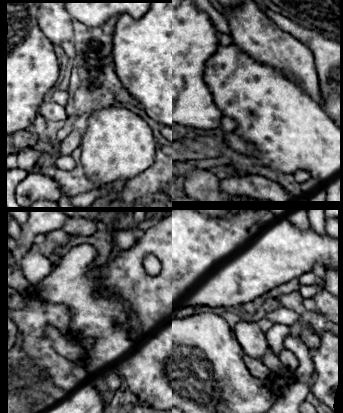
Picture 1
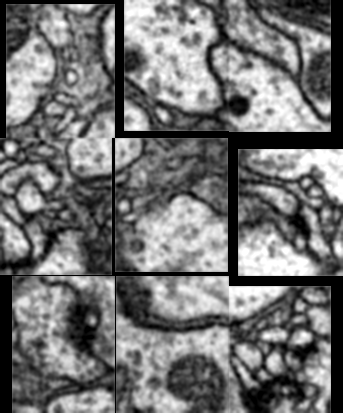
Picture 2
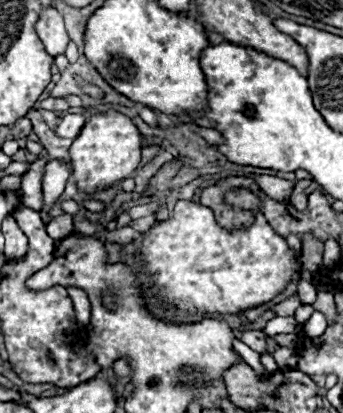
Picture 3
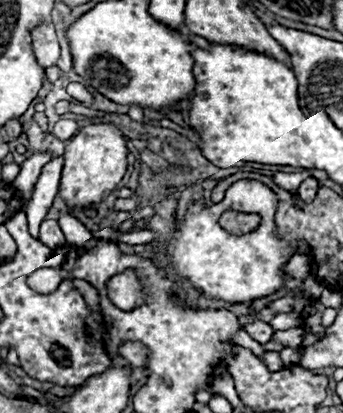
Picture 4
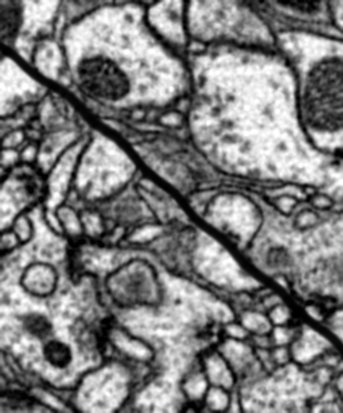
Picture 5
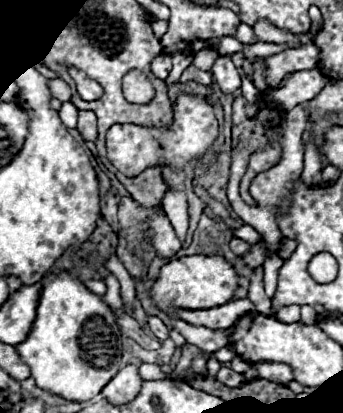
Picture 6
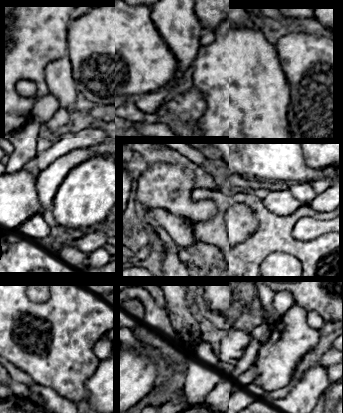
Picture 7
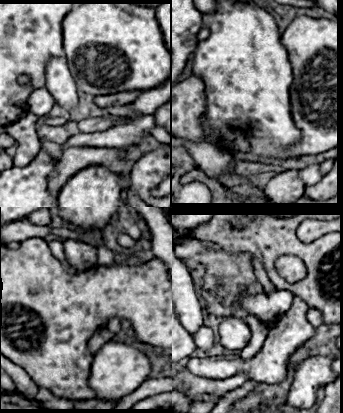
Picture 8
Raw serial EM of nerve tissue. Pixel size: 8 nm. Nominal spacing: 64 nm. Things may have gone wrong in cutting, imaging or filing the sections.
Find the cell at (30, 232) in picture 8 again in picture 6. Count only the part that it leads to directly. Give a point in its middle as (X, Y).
(289, 313)

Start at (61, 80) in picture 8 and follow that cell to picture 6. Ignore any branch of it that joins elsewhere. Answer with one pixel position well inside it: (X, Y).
(125, 387)

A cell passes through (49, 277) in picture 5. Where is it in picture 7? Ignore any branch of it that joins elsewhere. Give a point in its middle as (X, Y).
(37, 292)

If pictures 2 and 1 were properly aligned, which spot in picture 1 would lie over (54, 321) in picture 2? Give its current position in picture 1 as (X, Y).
(57, 338)

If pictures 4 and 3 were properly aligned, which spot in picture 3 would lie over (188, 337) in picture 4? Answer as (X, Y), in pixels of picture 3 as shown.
(179, 341)

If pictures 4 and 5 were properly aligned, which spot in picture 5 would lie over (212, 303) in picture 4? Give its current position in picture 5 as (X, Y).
(212, 297)

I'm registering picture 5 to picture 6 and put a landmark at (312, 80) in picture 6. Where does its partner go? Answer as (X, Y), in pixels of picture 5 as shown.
(193, 388)

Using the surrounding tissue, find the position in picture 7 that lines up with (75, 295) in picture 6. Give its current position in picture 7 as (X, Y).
(156, 81)

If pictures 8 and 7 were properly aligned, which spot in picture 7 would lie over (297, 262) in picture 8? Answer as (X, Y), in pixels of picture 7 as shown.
(293, 265)

